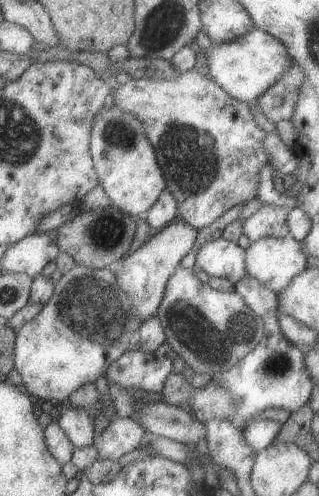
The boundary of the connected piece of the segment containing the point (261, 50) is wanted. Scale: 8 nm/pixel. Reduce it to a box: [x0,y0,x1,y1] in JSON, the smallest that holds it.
[206,28,295,104]

